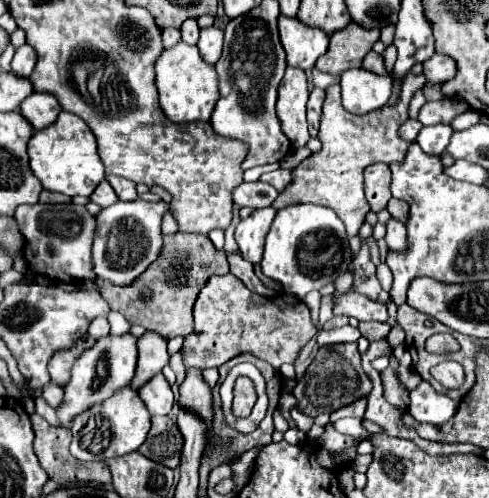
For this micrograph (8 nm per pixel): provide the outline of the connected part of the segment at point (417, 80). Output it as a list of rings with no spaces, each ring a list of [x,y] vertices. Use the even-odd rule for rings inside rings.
[[[409,72],[401,86],[399,104],[391,108],[375,110],[367,116],[357,116],[347,112],[341,106],[339,84],[329,86],[323,104],[323,114],[321,114],[321,130],[319,130],[319,140],[323,142],[323,148],[321,152],[313,154],[291,172],[293,180],[277,196],[273,208],[279,210],[285,208],[287,204],[301,204],[301,202],[329,206],[347,226],[347,236],[349,238],[357,236],[361,224],[365,222],[365,214],[369,212],[369,204],[365,204],[365,194],[363,194],[363,168],[375,162],[393,164],[405,160],[405,150],[409,144],[397,136],[397,128],[407,120],[407,104],[413,92],[423,88],[423,84],[425,84],[423,76],[415,76]]]

